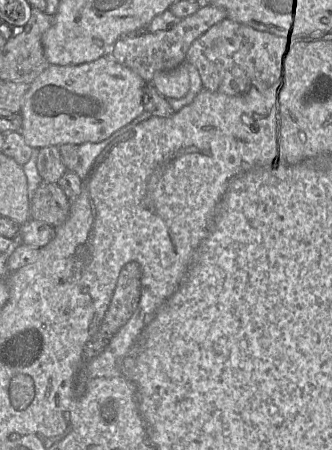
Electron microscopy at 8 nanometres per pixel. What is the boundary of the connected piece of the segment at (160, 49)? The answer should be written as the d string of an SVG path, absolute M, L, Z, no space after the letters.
M213 4L201 5L192 15L182 18L169 30L148 32L142 31L118 39L111 47L109 56L118 63L138 74L146 83L150 83L156 73L172 70L186 61L191 44L213 25L227 18L223 8Z

